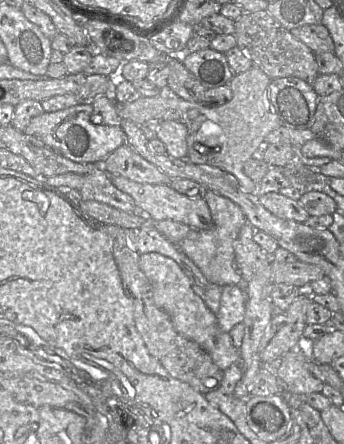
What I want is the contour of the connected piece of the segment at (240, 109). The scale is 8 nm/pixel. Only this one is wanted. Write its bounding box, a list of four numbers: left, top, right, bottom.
[118,66,282,194]

